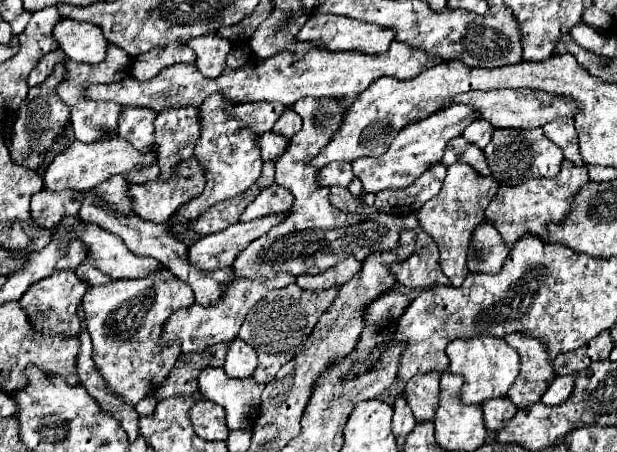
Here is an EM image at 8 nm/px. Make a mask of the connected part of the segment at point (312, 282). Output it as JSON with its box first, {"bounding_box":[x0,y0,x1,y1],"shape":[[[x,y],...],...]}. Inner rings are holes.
{"bounding_box":[297,258,361,292],"shape":[[[347,258],[333,268],[317,274],[317,276],[297,276],[297,286],[309,292],[319,292],[327,288],[341,288],[345,282],[349,282],[357,272],[361,270],[361,262]]]}

